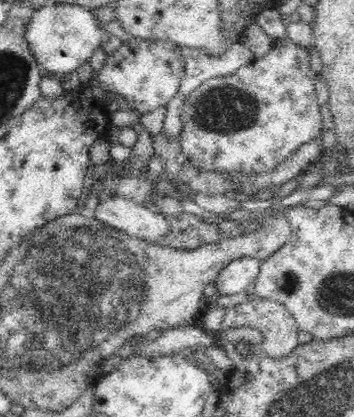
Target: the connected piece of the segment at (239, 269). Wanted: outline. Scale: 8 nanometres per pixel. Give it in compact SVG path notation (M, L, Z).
M249 256L231 260L215 278L216 294L238 294L248 291L250 282L259 275L261 261Z

